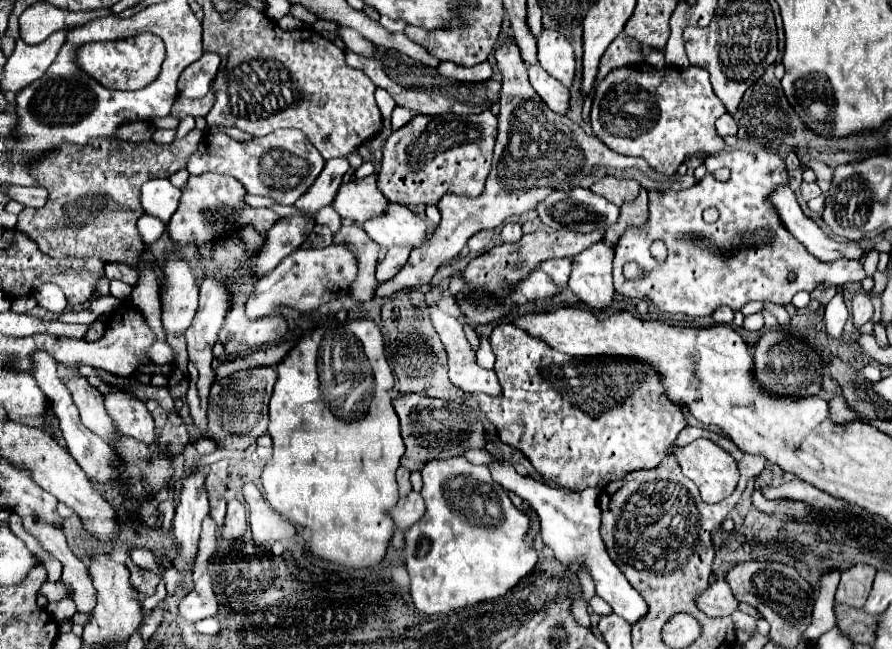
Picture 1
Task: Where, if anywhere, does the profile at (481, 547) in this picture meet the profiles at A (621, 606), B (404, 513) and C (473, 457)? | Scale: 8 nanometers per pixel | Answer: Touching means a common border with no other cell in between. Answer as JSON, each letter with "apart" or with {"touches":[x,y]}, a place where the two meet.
{"A":{"touches":[495,480]},"B":{"touches":[422,515]},"C":{"touches":[471,462]}}

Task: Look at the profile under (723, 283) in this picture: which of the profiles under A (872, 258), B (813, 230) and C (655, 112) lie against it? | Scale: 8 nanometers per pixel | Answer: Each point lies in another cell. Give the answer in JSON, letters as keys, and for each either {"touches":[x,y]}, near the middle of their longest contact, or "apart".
{"A":{"touches":[864,268]},"B":{"touches":[796,238]},"C":{"touches":[718,153]}}

